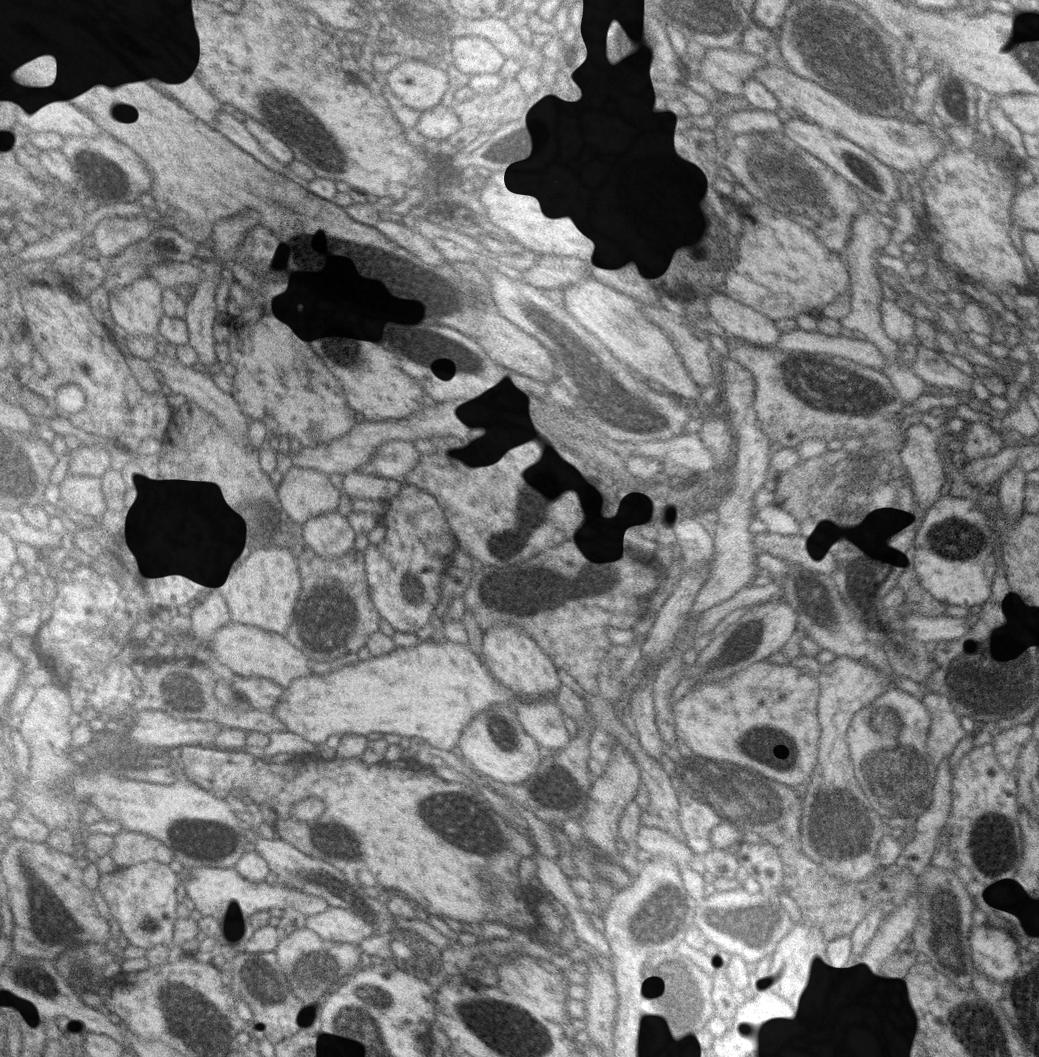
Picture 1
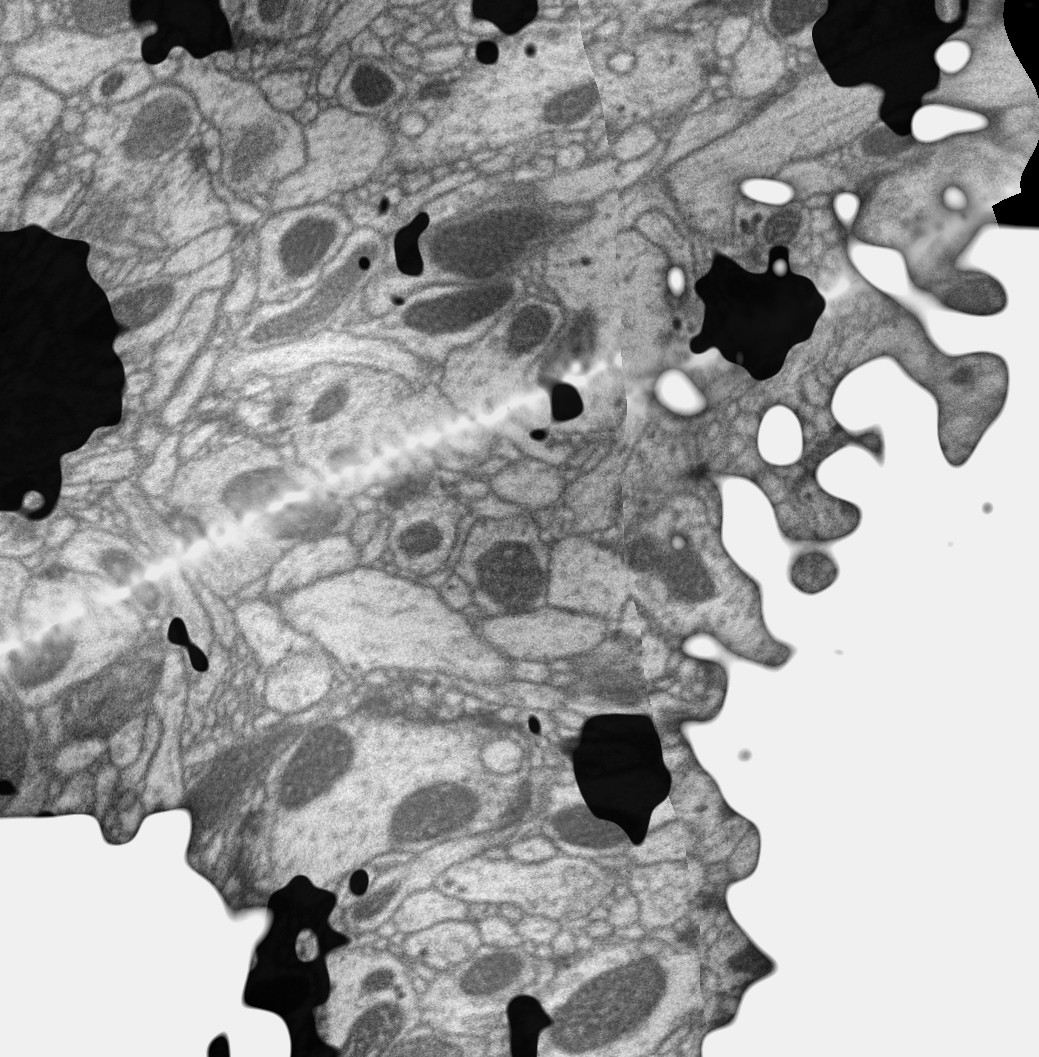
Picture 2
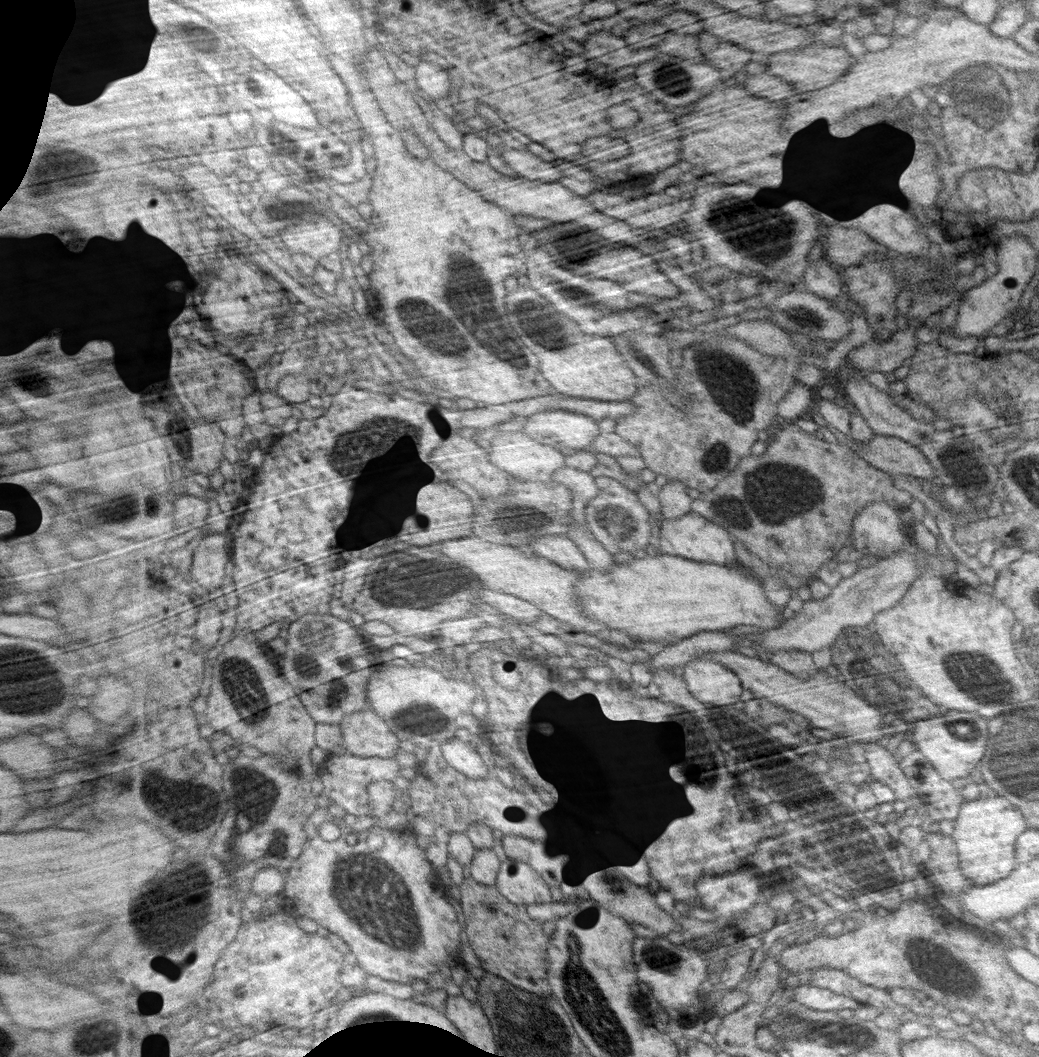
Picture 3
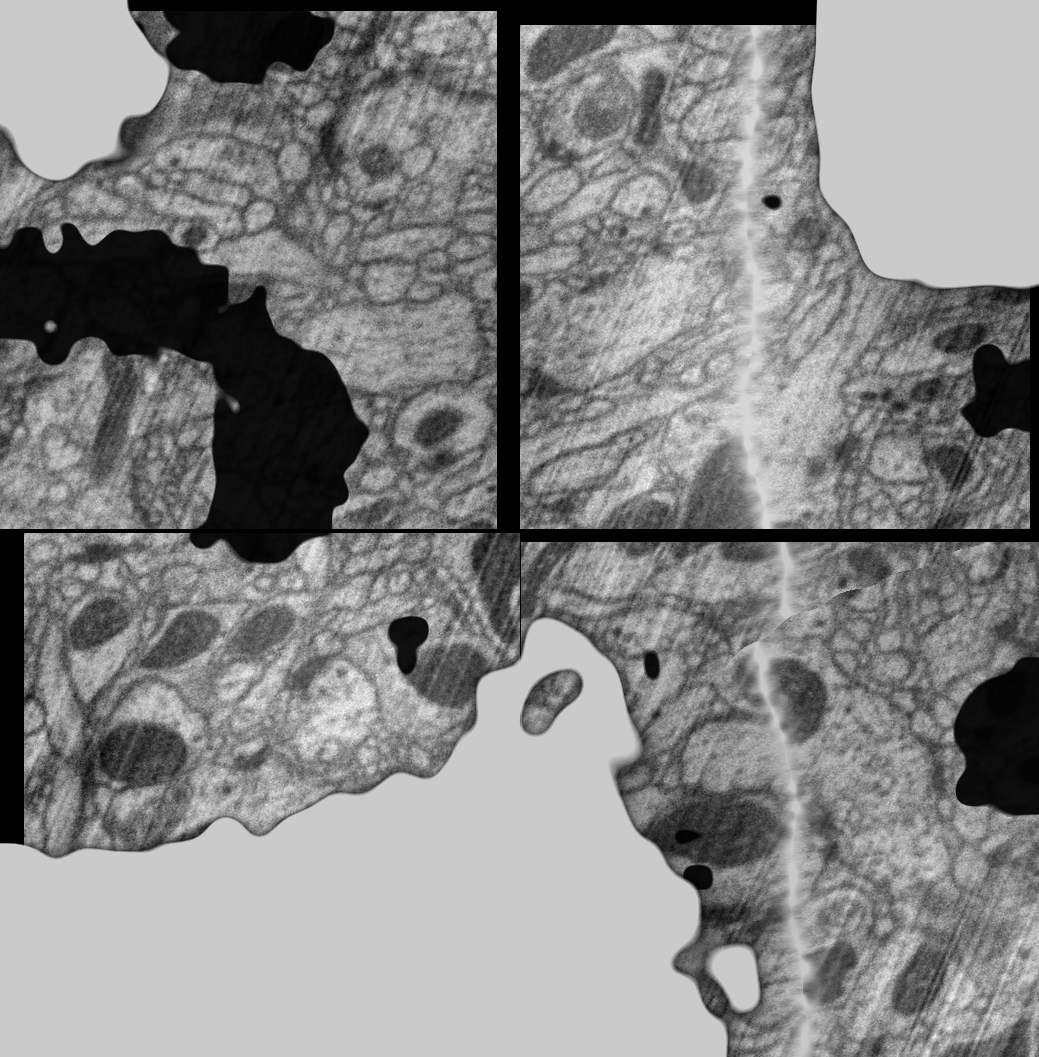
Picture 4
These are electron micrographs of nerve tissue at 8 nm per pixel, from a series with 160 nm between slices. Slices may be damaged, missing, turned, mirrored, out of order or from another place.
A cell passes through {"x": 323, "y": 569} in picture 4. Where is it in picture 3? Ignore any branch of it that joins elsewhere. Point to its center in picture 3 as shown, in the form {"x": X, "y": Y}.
{"x": 980, "y": 310}

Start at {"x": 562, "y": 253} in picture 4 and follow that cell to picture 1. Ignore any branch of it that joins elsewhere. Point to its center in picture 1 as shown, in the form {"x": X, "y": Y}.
{"x": 438, "y": 122}

